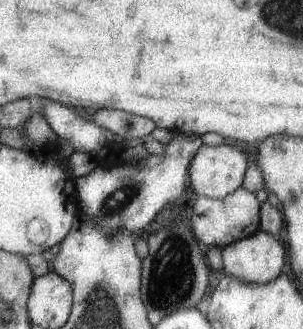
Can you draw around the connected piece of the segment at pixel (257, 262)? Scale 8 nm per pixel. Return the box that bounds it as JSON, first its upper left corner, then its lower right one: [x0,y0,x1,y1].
[221,230,284,284]

